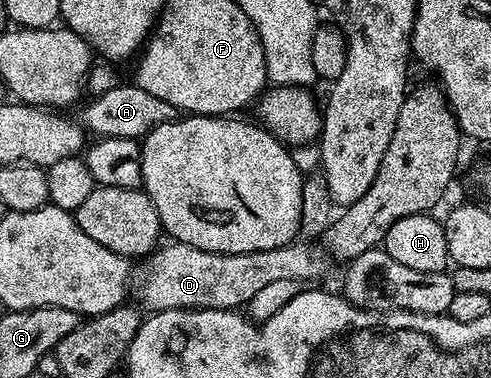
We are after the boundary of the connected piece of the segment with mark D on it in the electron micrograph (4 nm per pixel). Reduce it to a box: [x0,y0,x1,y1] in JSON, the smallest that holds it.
[138,240,332,312]

